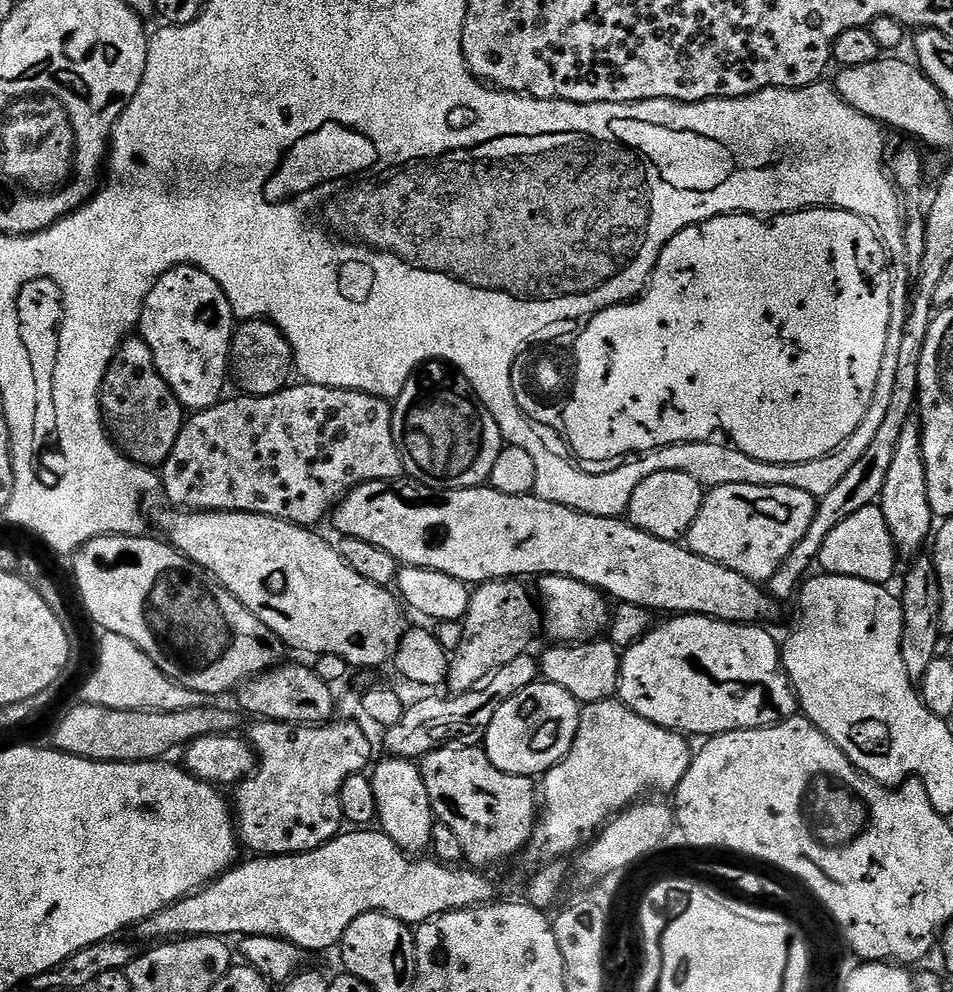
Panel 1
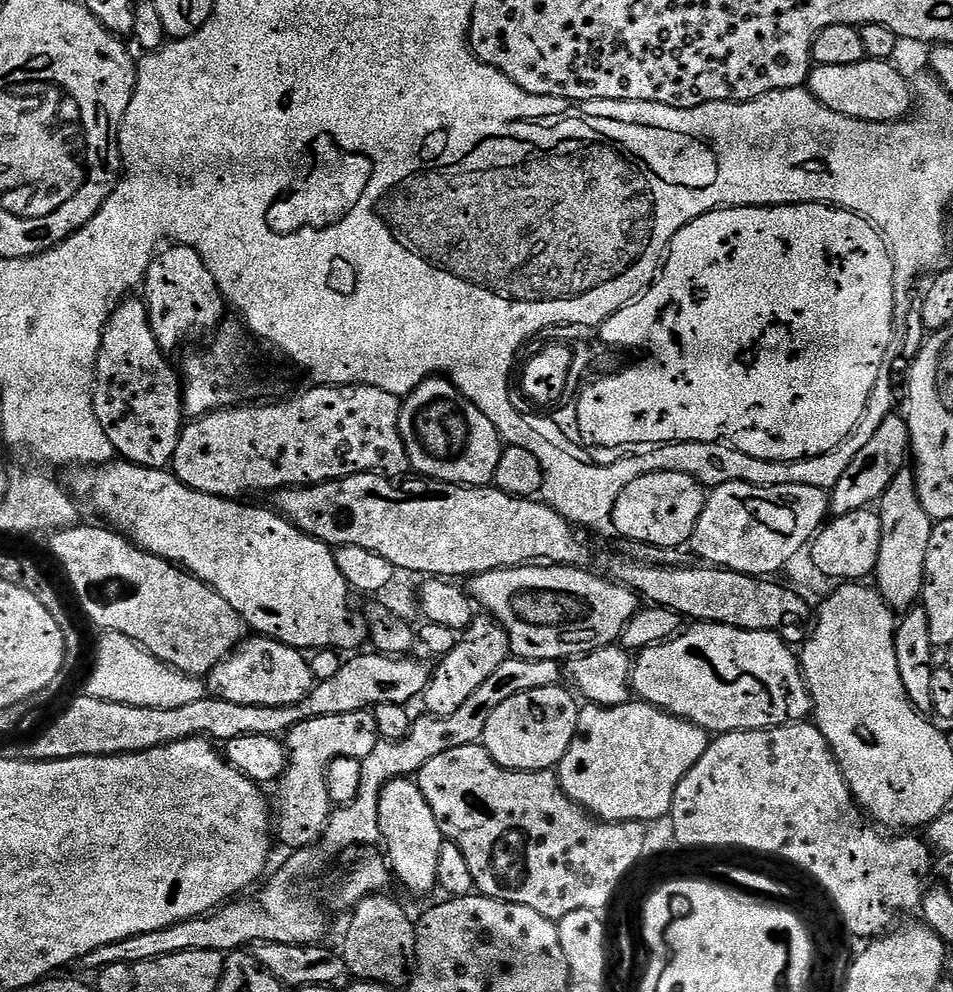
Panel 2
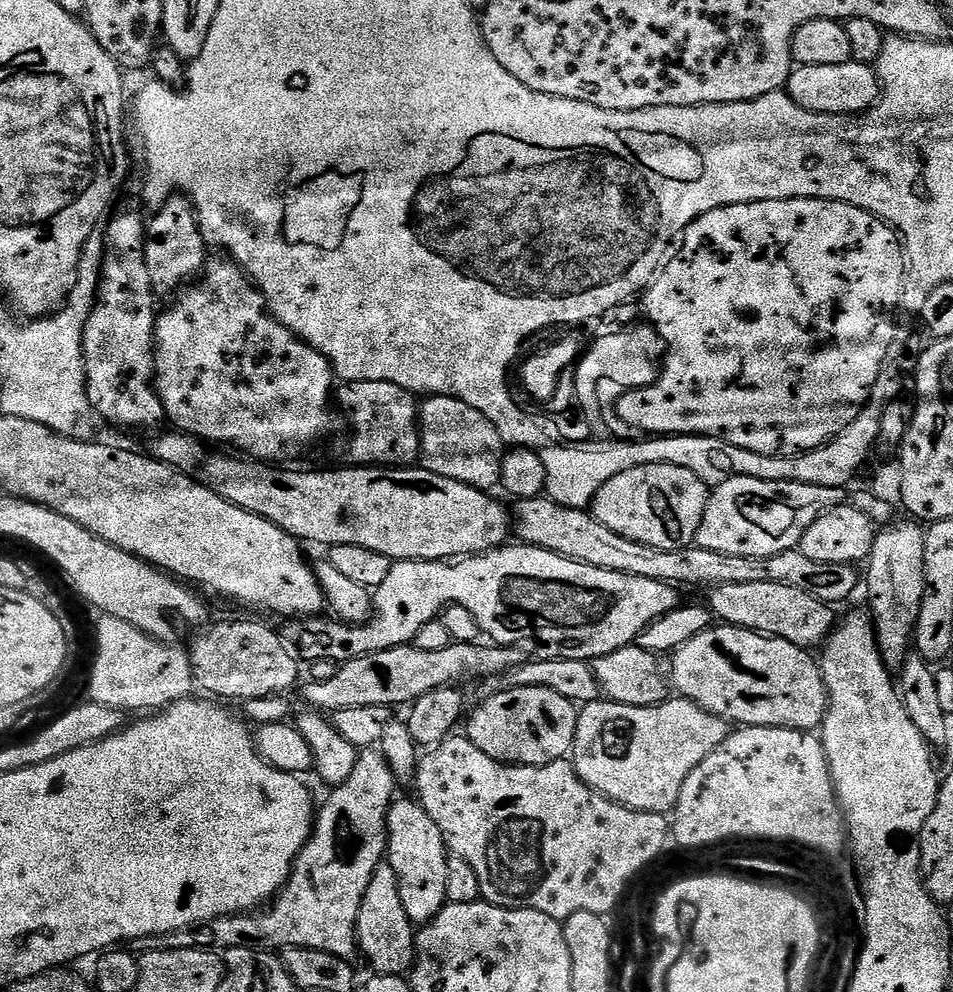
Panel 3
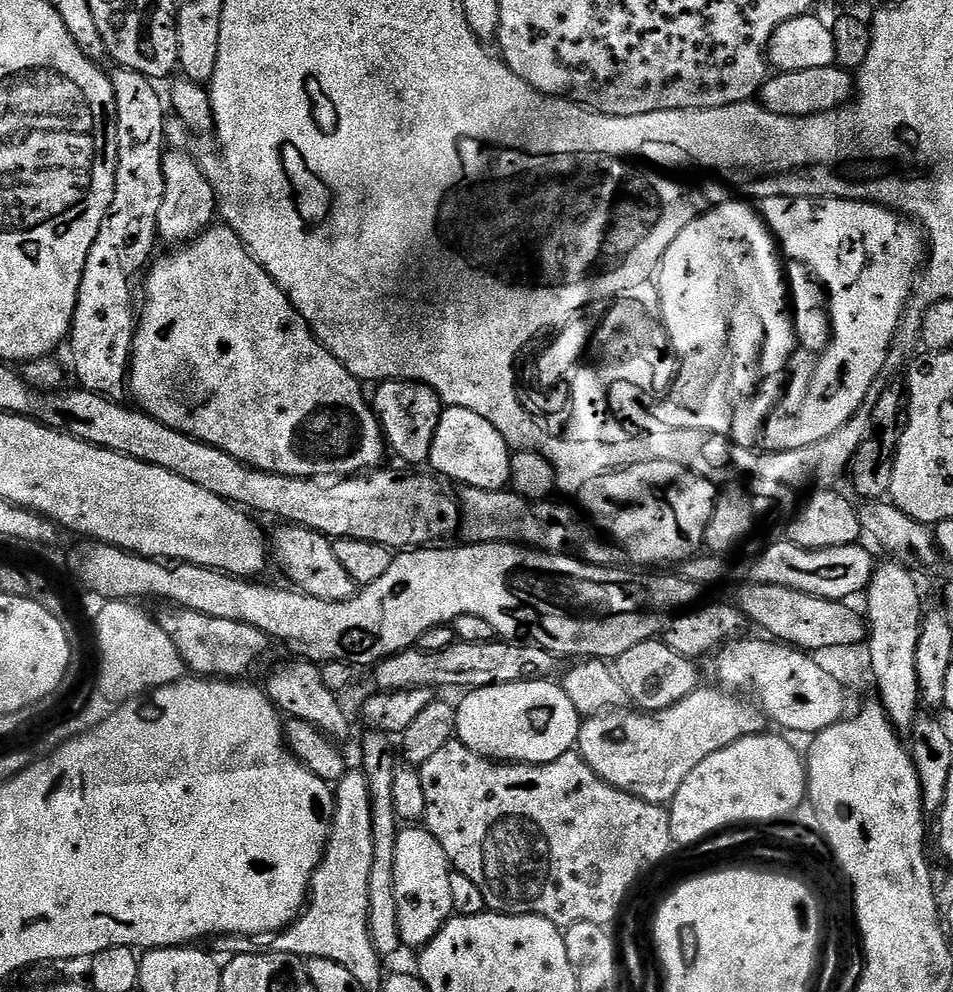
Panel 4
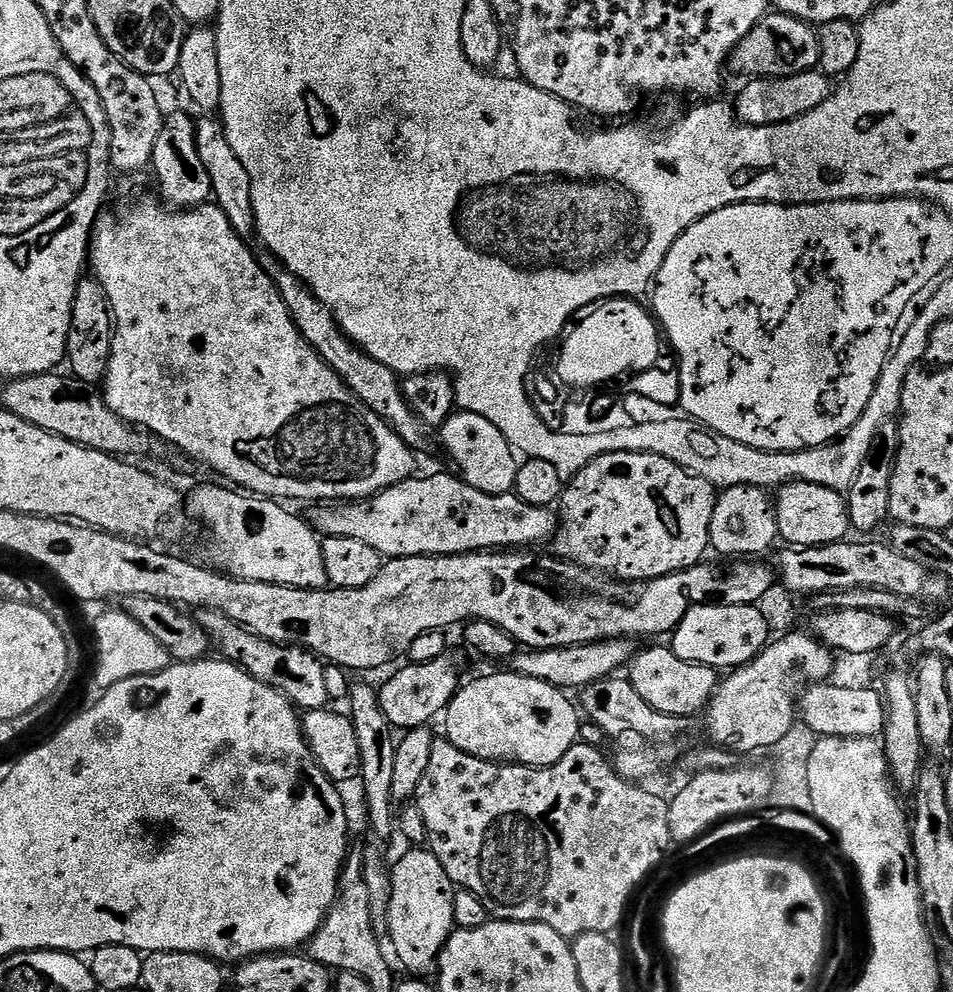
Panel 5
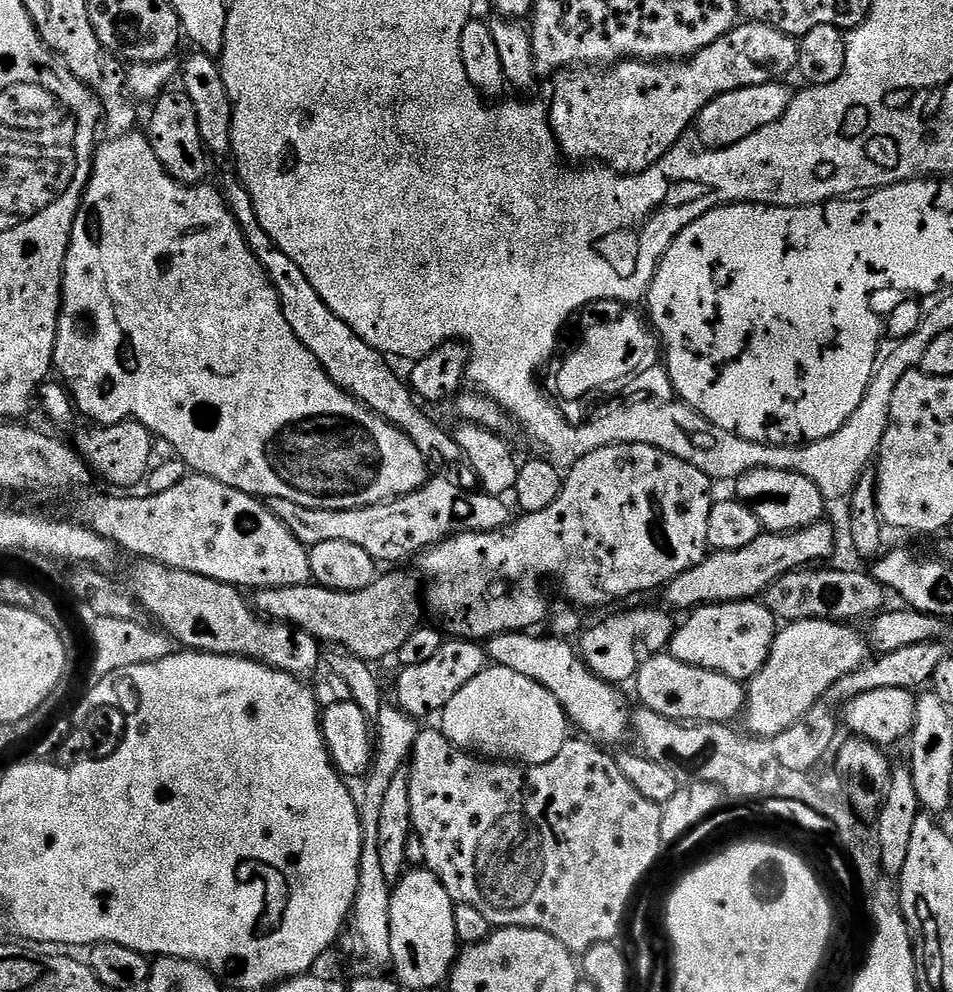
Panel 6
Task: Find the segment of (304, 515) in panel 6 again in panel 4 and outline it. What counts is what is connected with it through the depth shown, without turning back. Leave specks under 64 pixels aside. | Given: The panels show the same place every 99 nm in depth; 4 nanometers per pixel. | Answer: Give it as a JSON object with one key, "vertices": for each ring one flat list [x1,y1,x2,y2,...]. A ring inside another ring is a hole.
{"vertices":[[461,487,458,505,460,507,459,531,464,531,464,540,470,544,503,544,527,546,549,554,580,554,590,564,612,566,617,563,618,552,611,543,600,540,588,540,584,529,585,521,575,516,564,504,553,502,533,502,524,500,511,490,487,492,477,488]]}

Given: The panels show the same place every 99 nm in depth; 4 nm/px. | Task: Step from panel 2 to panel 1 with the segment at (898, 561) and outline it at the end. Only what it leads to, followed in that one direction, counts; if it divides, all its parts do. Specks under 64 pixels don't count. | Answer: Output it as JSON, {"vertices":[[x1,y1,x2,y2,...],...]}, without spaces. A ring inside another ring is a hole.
{"vertices":[[910,418,902,426,902,434,898,437,898,446,894,446,894,458,890,461,890,470,886,473,886,482,880,491,878,503,886,518,886,526,890,526,897,553,917,553,924,539,926,542,933,535,934,517,926,490,926,466,919,419]]}

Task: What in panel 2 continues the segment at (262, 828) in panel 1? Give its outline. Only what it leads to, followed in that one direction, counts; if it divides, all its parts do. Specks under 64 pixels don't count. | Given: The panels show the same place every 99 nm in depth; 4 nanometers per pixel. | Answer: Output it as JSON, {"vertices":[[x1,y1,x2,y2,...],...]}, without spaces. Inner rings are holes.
{"vertices":[[375,711,347,712,346,714,330,714,329,716,315,716,295,724,286,733,286,747,288,750,288,764,284,767,284,775,280,777,274,796,274,836,277,841,289,844,289,849,305,848,321,839,324,827,328,824,328,817,334,807,330,794,326,790,326,774,330,762,339,756,363,760,370,750,374,750,378,739,376,730]]}

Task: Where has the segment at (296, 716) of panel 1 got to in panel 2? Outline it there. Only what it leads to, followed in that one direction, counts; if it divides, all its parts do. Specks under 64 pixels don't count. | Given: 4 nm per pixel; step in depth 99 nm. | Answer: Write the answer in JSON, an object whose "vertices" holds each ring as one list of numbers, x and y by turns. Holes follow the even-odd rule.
{"vertices":[[261,634,249,635,208,673,207,691,220,700,241,705,268,705,277,708,297,704,314,687,312,668,304,656,307,655,301,649,291,648,281,640]]}

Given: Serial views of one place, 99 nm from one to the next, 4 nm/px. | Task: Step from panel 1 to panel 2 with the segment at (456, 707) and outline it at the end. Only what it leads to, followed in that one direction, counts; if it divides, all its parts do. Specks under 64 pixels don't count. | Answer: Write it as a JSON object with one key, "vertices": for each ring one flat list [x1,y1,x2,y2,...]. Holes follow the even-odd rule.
{"vertices":[[509,658,502,662,502,666,498,666,498,670,494,670,494,674,490,674,490,678,486,678,486,682,482,682,482,686,478,686,478,690,474,690,474,694,470,694,470,698,466,698,466,703,459,710,454,710,454,714,442,717,424,714,421,720,420,717,413,719,411,730,400,740,377,739,374,750,370,750,370,754,360,761,362,782,358,786,358,794,348,804,333,807,318,846,295,849,291,853,292,857,272,877,267,877,268,885,257,896,249,900,233,899,211,914,183,920,160,930,156,938,162,941,161,955,178,954,186,950,214,950,227,954,245,946,266,942,314,944,323,941,323,936,328,932,328,916,319,898,312,896,316,888,314,880,331,856,347,848,364,848,367,844,381,843,378,802,384,787,391,780,419,773,420,768,430,762,430,758,452,750,454,746,483,741,486,722,497,706,506,702,506,698,514,698,514,694,522,694,526,690,557,687,561,683,560,667,562,664,559,660]]}

